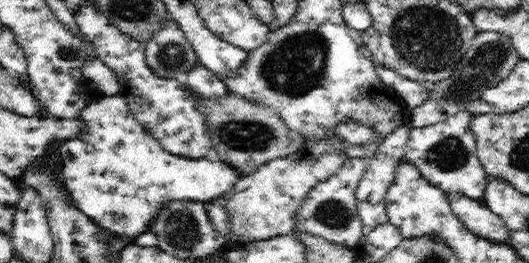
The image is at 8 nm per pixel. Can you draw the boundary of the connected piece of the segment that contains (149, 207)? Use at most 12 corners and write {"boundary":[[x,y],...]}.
{"boundary":[[118,94],[56,145],[60,182],[105,232],[134,240],[173,198],[243,177],[165,152]]}

